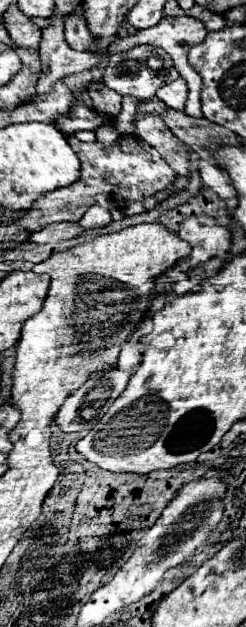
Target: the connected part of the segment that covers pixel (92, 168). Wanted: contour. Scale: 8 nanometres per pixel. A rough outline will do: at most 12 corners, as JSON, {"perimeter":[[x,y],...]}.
{"perimeter":[[134,135],[74,151],[80,181],[46,193],[18,225],[32,233],[122,209],[178,177]]}

